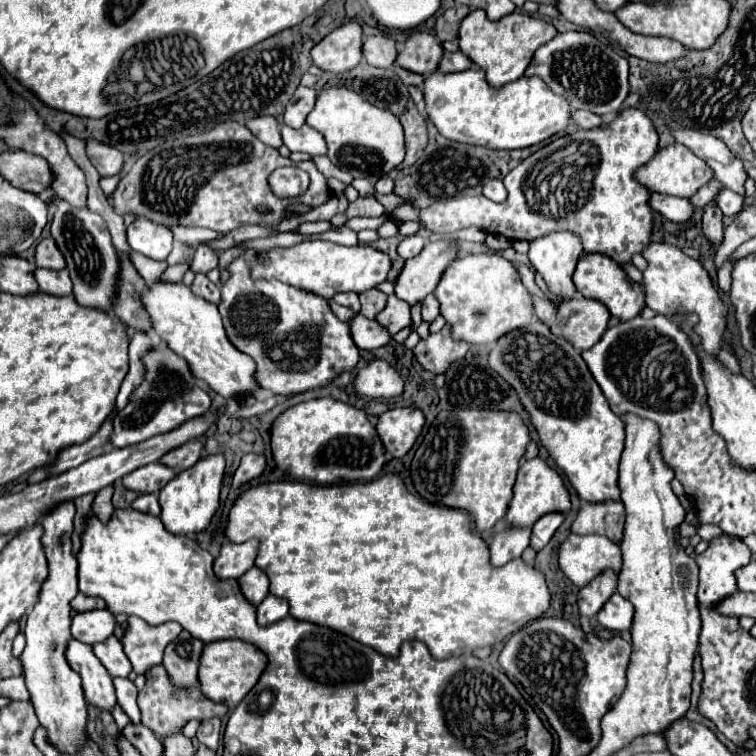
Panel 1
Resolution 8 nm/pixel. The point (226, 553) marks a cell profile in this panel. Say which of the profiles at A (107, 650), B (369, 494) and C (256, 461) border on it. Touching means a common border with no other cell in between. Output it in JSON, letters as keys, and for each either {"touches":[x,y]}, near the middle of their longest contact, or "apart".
{"A":"apart","B":{"touches":[245,542]},"C":"apart"}

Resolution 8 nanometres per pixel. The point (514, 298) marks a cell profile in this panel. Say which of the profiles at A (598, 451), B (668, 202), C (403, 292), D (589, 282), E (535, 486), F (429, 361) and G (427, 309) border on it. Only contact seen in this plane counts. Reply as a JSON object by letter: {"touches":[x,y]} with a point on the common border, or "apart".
{"A":{"touches":[512,331]},"B":"apart","C":{"touches":[442,273]},"D":"apart","E":"apart","F":{"touches":[454,339]},"G":{"touches":[437,301]}}

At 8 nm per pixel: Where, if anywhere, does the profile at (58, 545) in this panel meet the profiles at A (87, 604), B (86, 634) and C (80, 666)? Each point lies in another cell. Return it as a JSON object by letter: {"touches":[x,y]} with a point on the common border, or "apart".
{"A":{"touches":[72,599]},"B":{"touches":[70,627]},"C":{"touches":[75,672]}}

